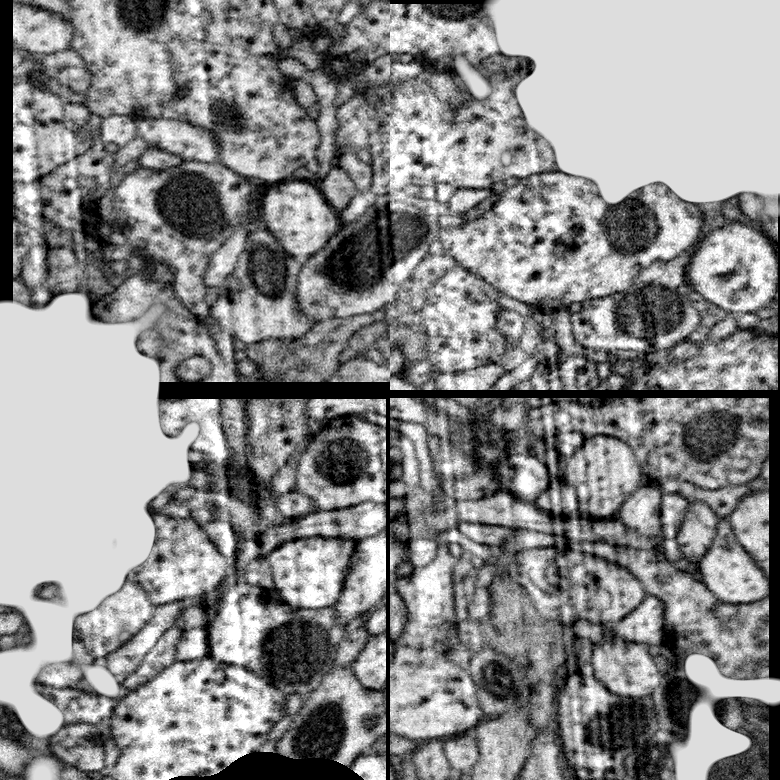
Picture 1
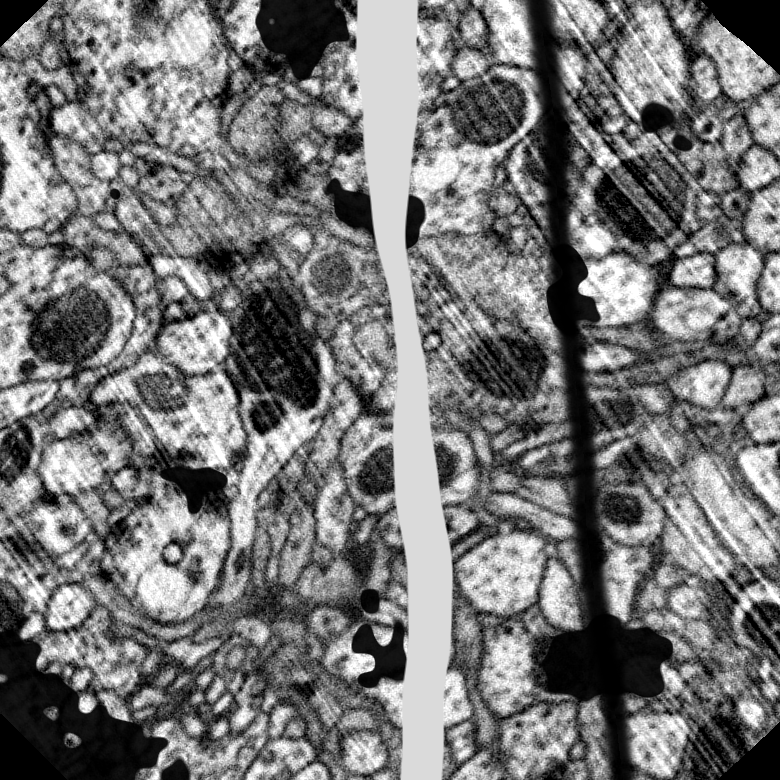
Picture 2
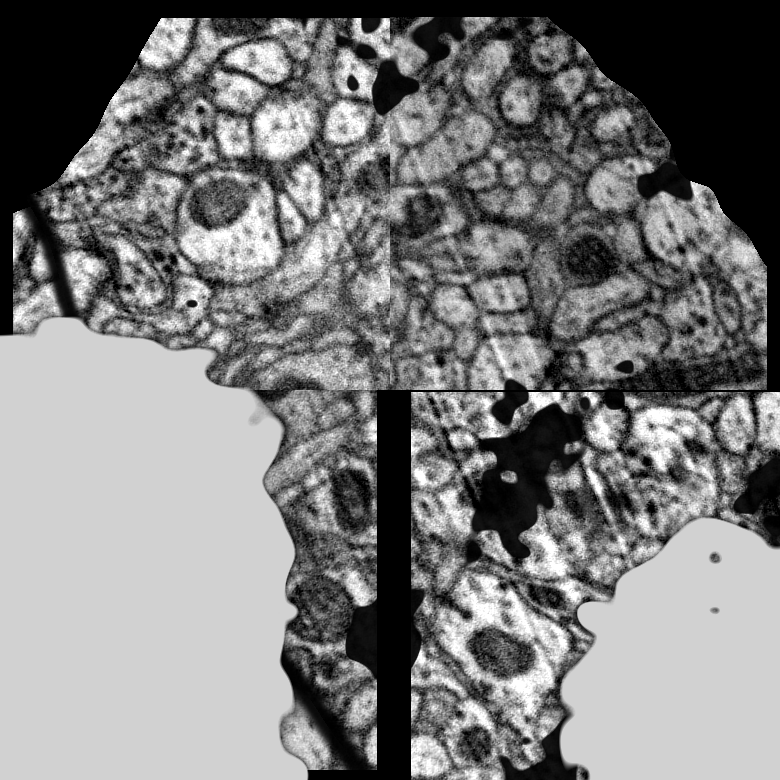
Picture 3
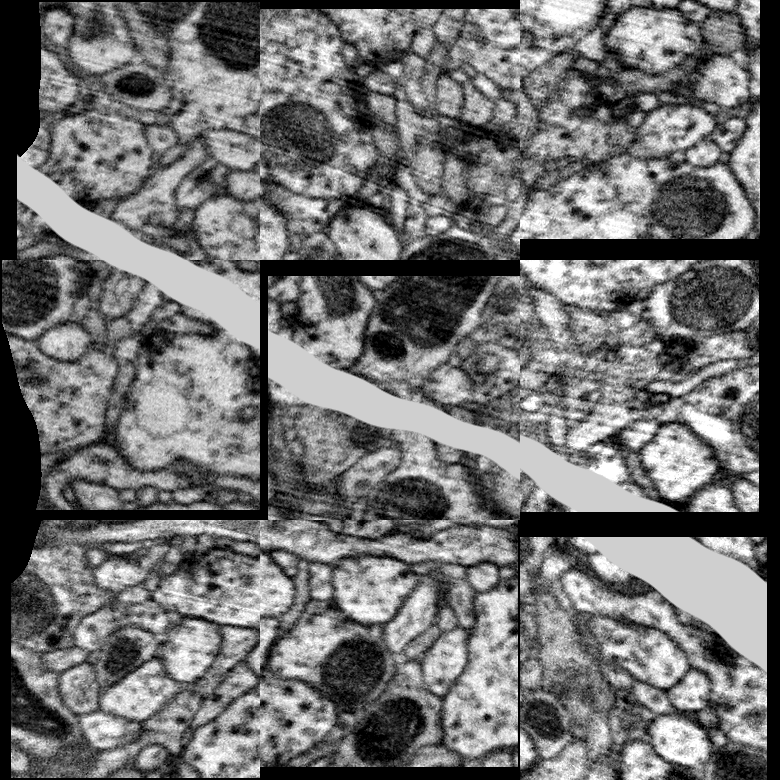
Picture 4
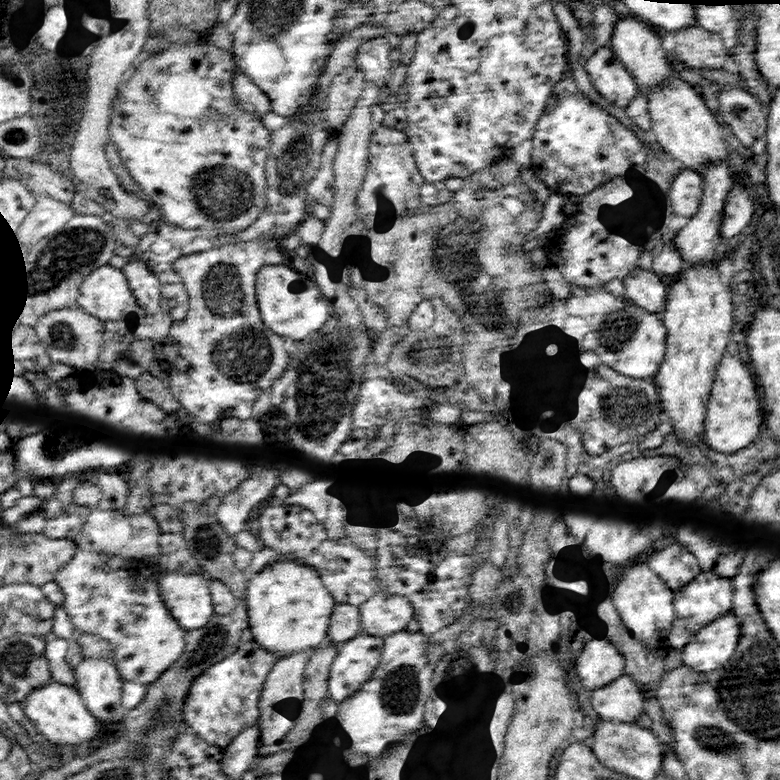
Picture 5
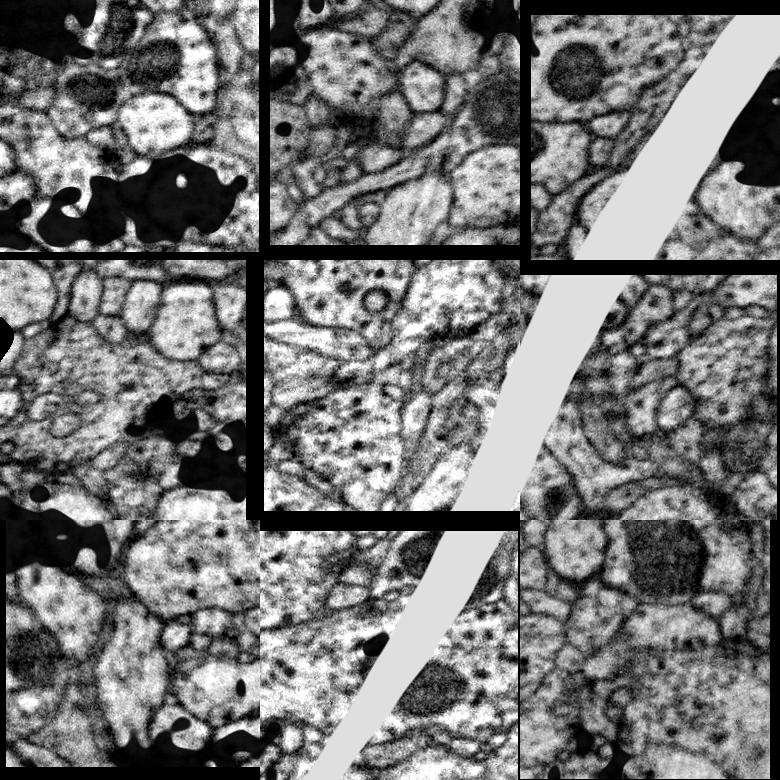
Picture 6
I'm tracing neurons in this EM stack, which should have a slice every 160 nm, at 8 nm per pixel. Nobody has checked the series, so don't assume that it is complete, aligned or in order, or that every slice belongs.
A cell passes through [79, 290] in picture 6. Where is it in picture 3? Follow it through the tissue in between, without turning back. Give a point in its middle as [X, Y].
[231, 91]

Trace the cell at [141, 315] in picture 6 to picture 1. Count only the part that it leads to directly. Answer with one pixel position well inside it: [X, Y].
[641, 512]

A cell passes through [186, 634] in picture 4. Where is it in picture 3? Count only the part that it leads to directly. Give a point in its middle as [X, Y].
[735, 425]

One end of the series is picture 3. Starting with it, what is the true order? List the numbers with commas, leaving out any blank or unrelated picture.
3, 5, 2, 4, 1, 6

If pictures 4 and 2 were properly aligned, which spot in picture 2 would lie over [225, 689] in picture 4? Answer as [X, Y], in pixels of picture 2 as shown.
[449, 750]

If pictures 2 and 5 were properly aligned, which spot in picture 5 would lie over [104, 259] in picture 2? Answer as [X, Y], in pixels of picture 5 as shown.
[295, 169]

